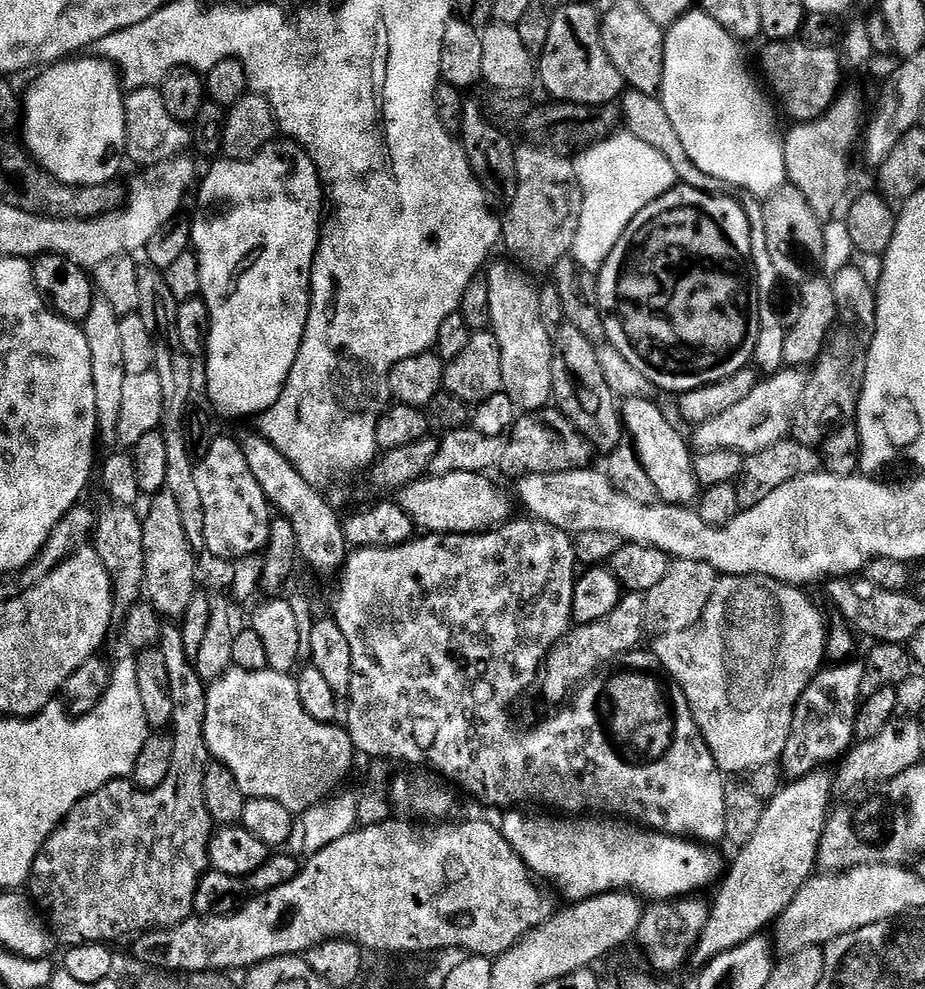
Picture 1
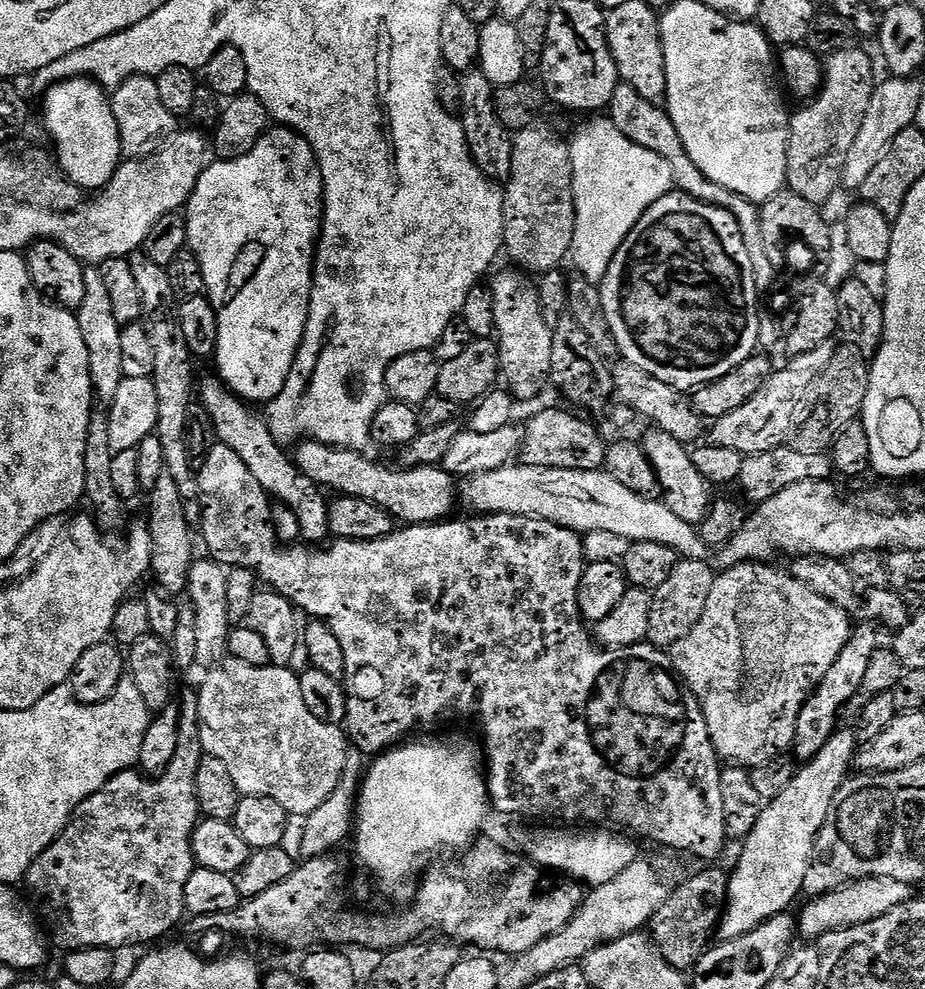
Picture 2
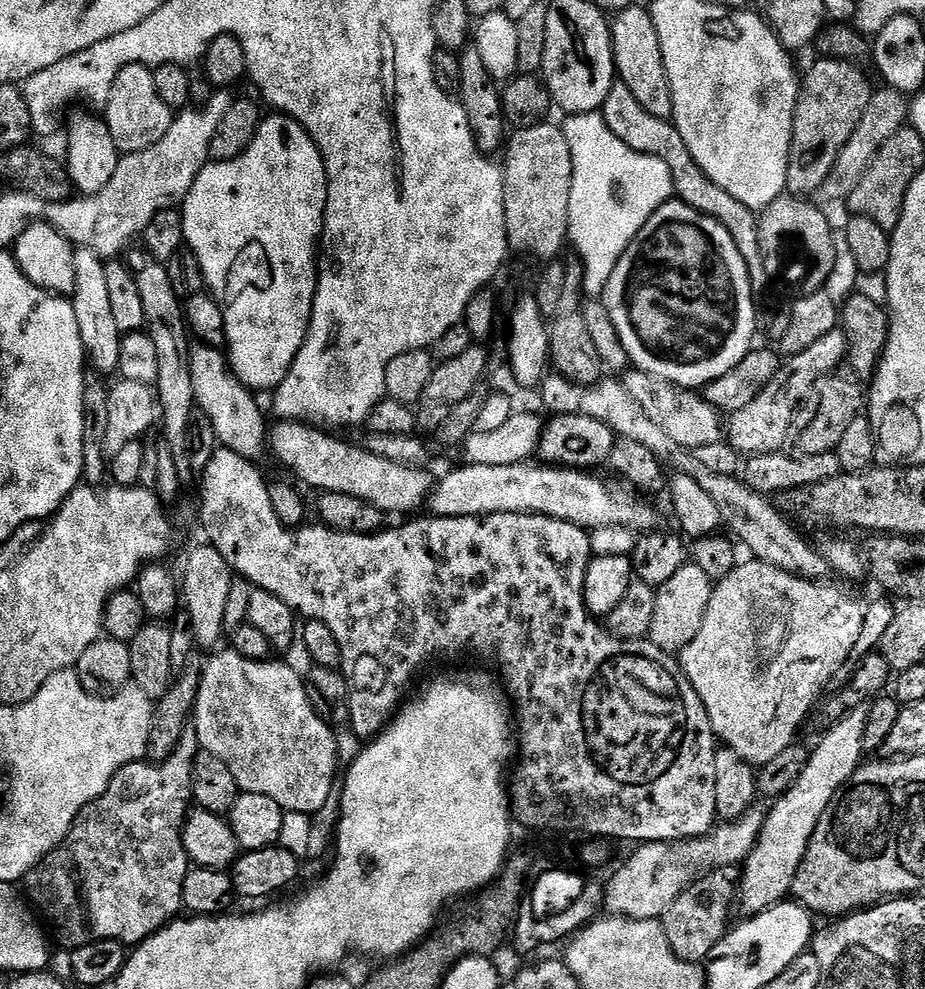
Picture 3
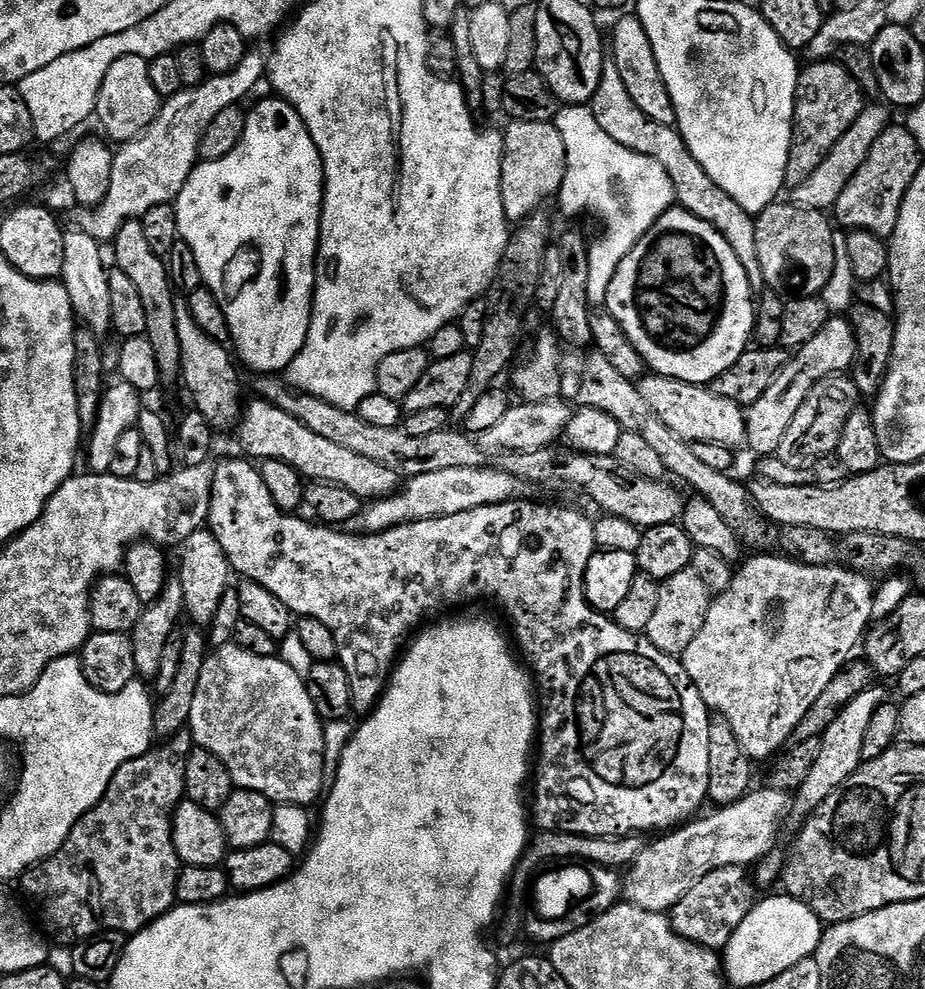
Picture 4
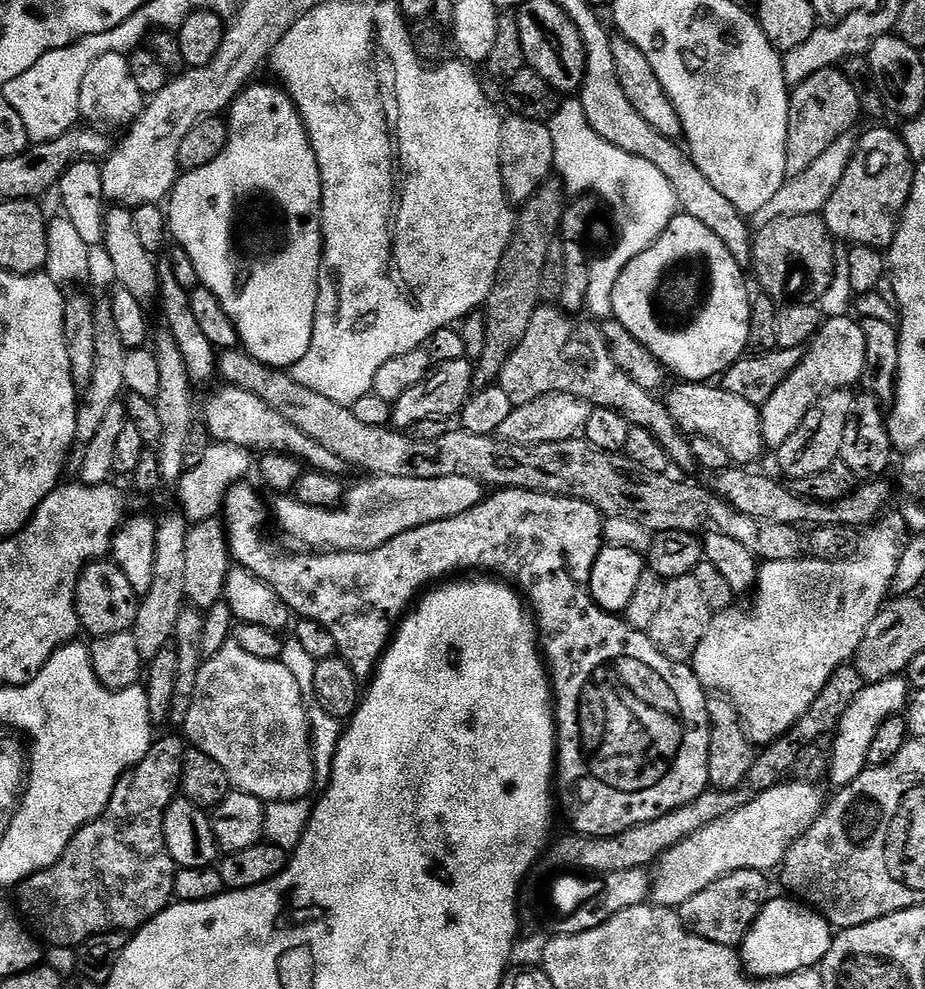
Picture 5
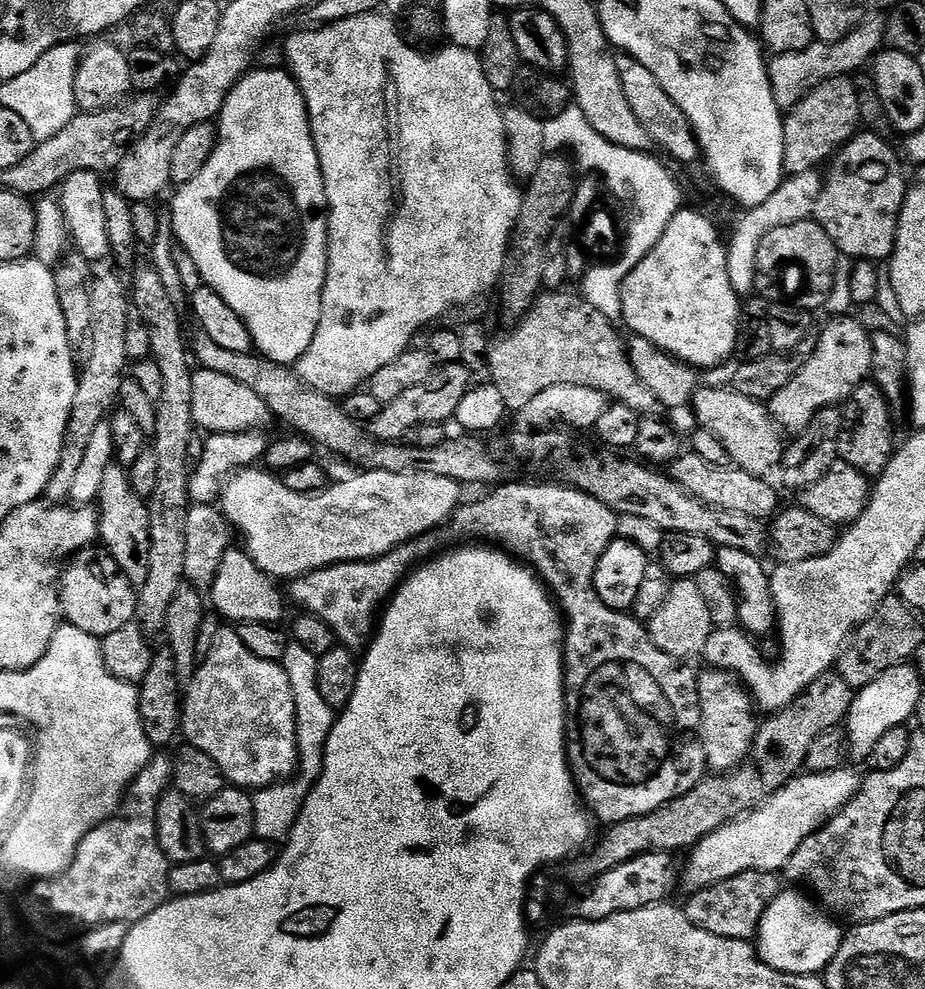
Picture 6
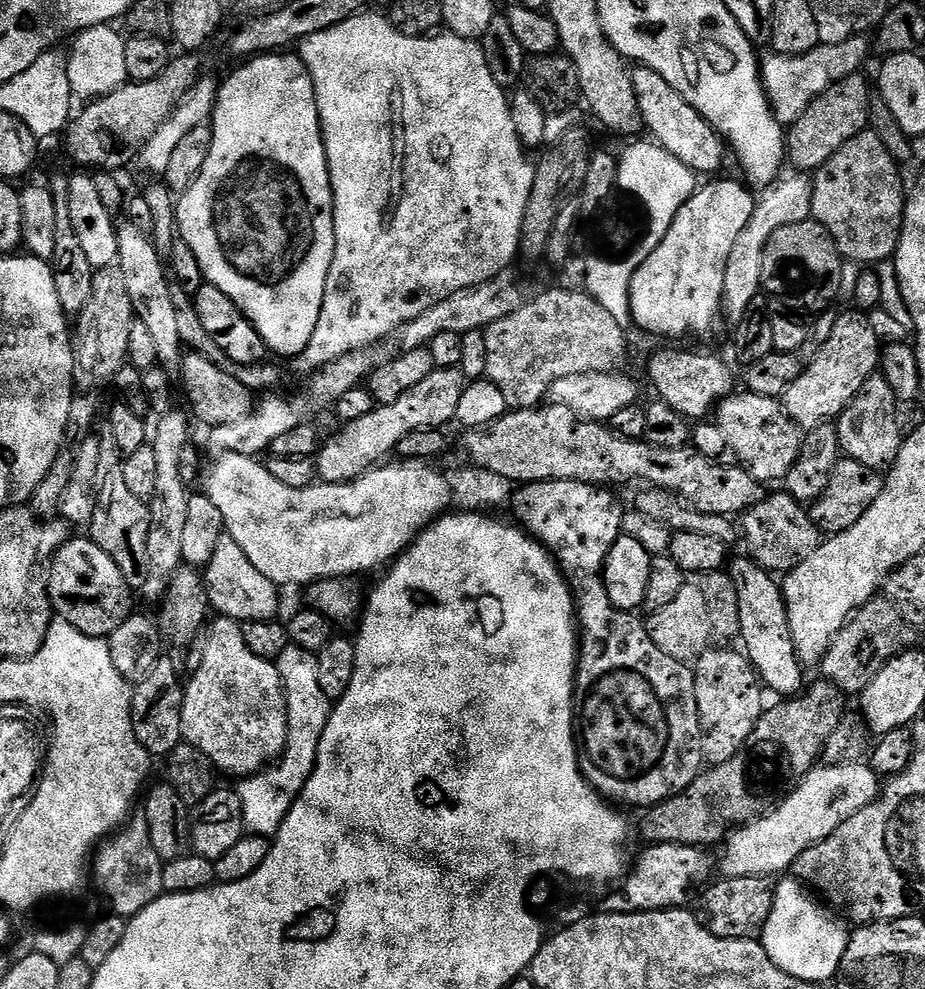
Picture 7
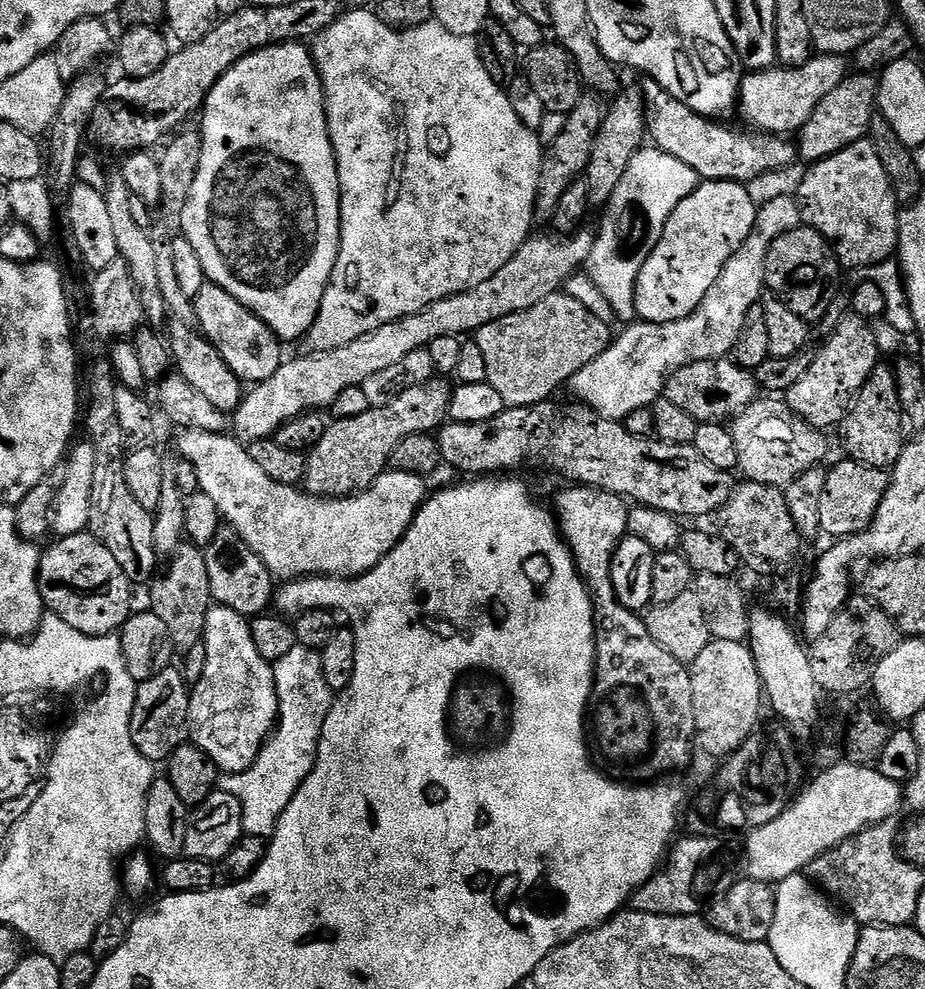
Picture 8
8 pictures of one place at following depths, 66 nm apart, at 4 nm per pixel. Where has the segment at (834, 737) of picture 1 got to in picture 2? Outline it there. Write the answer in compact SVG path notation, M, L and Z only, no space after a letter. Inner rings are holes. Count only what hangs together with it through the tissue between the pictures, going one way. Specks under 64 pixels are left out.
M871 622L859 623L853 629L851 639L843 647L842 654L835 659L830 670L826 670L822 682L804 704L796 723L792 747L793 755L799 761L807 762L816 757L819 750L826 746L826 742L838 730L840 712L842 716L843 708L847 707L850 698L858 692L858 687L862 686L862 681L866 678L867 667L870 666L870 660L880 647L878 632L880 632L879 627Z

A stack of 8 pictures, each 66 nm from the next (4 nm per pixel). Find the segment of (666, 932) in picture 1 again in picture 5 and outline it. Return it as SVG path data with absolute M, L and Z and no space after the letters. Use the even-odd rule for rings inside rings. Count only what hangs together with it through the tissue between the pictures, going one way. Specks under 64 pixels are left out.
M738 870L718 878L706 890L701 890L679 908L680 920L694 934L722 946L736 948L743 945L748 932L754 926L758 914L770 899L769 877L758 870Z

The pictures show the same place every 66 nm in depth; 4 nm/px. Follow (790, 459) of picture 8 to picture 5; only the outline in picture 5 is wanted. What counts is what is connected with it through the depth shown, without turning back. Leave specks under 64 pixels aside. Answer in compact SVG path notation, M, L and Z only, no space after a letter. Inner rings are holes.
M676 382L672 389L669 387L666 403L670 418L674 418L680 431L689 437L705 436L718 442L718 446L730 454L733 465L755 465L752 463L766 452L760 408L746 402L746 398L738 398L738 394L730 394L723 386L715 388L714 385L712 382Z

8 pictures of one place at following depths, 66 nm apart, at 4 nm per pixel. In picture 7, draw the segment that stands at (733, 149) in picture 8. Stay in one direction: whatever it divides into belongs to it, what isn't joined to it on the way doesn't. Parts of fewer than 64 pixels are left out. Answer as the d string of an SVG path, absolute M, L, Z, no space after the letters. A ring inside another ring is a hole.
M643 66L631 69L632 86L638 110L640 111L640 123L646 129L653 141L659 144L682 166L686 166L691 172L703 174L703 172L716 172L724 164L724 152L726 156L725 141L702 119L694 109L654 70Z

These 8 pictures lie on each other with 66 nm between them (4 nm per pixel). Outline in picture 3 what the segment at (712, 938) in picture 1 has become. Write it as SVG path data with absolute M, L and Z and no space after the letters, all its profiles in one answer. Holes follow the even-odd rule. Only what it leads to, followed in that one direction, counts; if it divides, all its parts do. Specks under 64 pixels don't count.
M856 706L848 711L829 727L832 729L817 742L816 749L811 749L806 770L802 770L798 782L794 782L785 796L773 803L776 805L772 810L767 811L760 838L742 865L738 904L741 909L745 908L748 916L757 916L791 897L796 875L806 858L810 838L814 838L814 830L818 830L822 822L822 814L826 814L830 802L834 802L836 795L848 785L848 779L865 759L863 731L866 730L868 708Z

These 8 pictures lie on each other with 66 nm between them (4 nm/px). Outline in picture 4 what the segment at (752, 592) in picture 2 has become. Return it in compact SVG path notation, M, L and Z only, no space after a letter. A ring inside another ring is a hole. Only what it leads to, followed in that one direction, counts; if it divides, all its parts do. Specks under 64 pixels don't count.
M752 554L748 561L745 559L739 565L741 568L735 569L730 586L713 599L710 610L706 614L706 622L702 622L702 630L698 630L698 638L694 638L694 642L690 642L690 646L686 646L682 657L686 674L690 674L692 684L698 686L698 694L702 694L702 702L706 702L709 710L718 714L719 719L730 722L730 730L734 730L742 750L754 762L768 759L771 761L795 737L798 722L802 722L802 718L806 718L810 706L814 706L814 702L818 702L822 690L826 690L826 686L830 686L830 682L834 682L834 678L845 664L853 659L852 651L855 648L857 651L861 647L862 641L873 623L871 606L874 605L876 594L873 581L865 573L855 571L847 566L832 568L836 566L801 564L800 561L787 558L782 554L779 554L780 556L768 555L772 554Z

